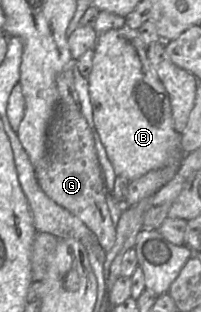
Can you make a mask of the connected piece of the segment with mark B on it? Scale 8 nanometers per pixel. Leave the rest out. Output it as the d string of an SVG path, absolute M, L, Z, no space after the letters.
M124 25L99 34L93 51L92 69L87 78L93 121L115 175L132 181L164 167L172 159L179 159L180 134L173 126L169 96L150 64L147 47L137 29Z

